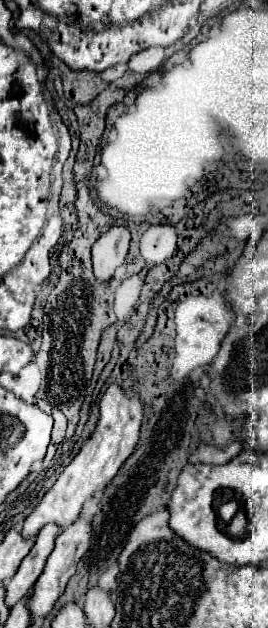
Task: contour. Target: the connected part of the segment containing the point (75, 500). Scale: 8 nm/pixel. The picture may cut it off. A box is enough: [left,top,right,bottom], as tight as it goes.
[21,382,143,538]

